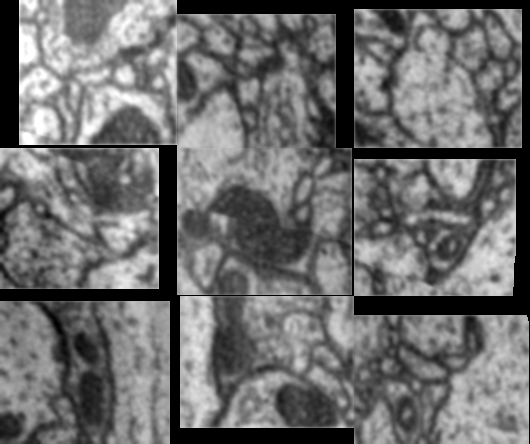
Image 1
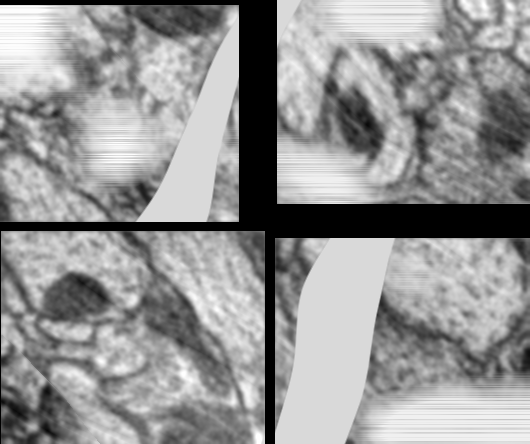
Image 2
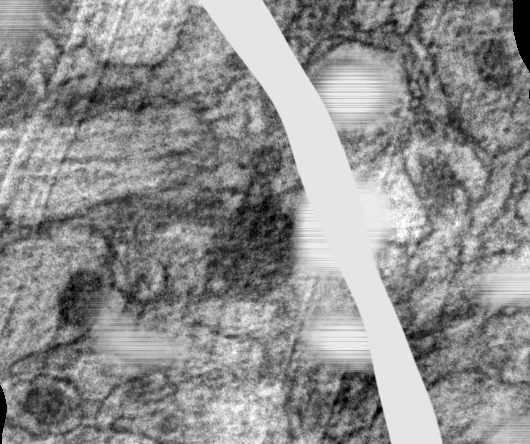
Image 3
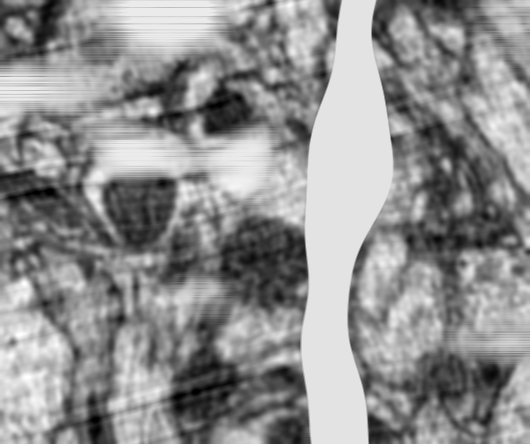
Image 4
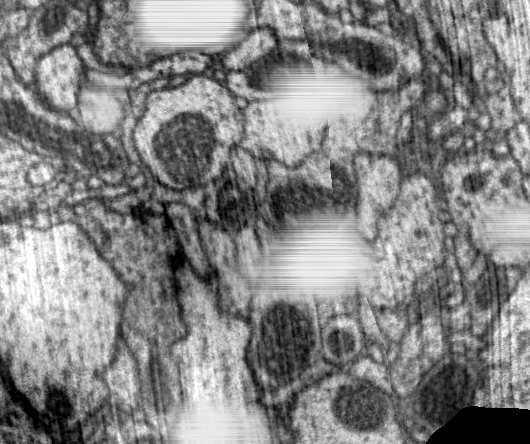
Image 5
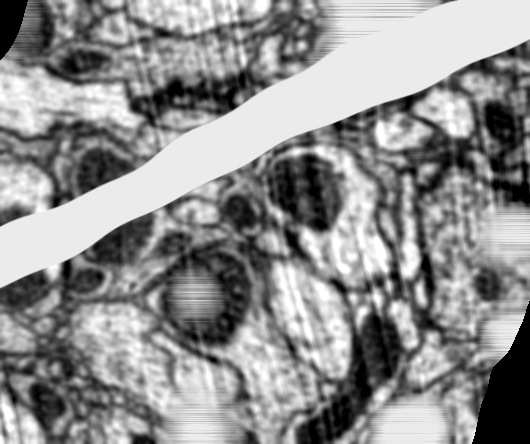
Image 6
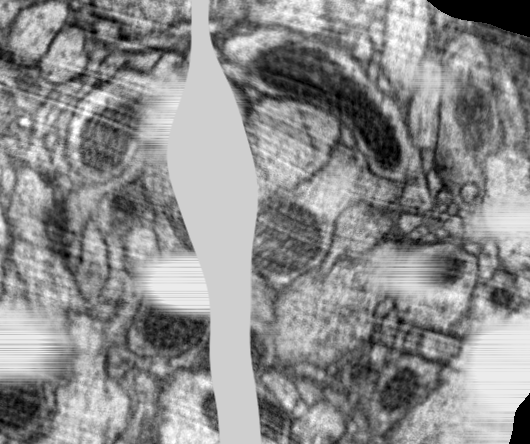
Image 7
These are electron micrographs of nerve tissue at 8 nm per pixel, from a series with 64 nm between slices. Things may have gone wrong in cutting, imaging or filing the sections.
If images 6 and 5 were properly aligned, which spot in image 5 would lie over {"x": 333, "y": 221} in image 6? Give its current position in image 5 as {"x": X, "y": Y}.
{"x": 197, "y": 120}

